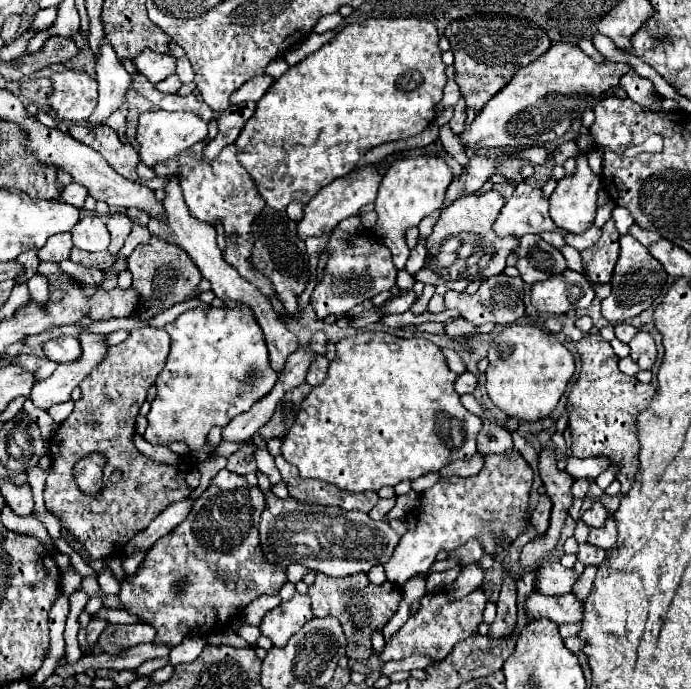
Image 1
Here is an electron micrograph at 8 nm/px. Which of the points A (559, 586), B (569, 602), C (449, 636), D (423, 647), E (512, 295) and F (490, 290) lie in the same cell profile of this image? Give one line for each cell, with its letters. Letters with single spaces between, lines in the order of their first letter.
A
B
C D
E F

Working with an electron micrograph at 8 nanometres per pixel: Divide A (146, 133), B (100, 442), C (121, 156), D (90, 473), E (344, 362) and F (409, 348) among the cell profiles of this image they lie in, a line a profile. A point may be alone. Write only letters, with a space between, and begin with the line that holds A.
A
B
C
D
E F

